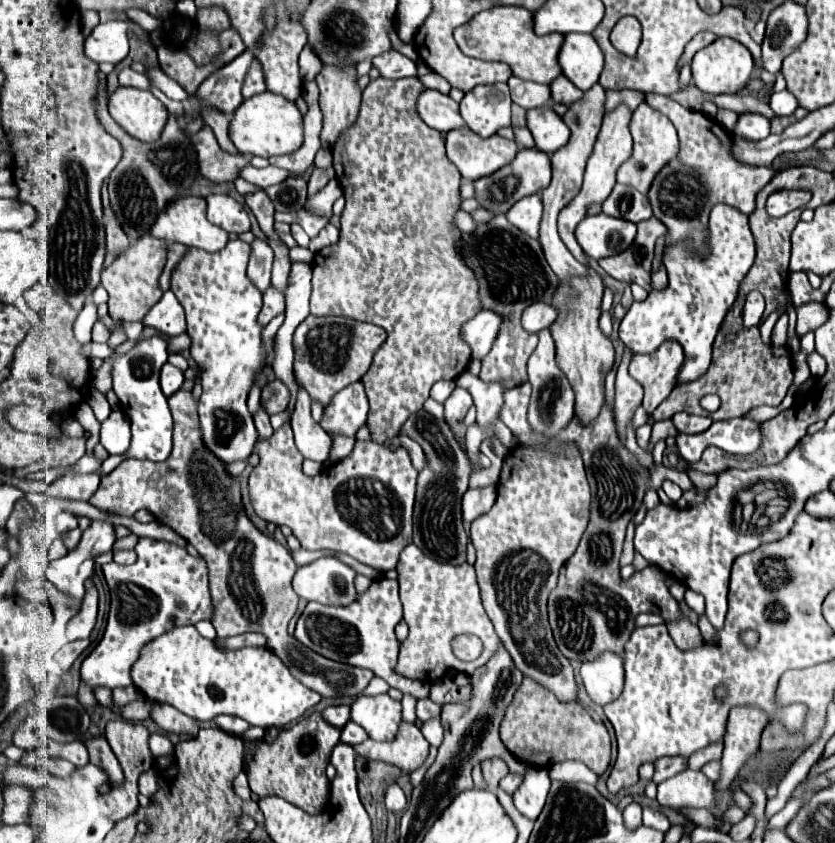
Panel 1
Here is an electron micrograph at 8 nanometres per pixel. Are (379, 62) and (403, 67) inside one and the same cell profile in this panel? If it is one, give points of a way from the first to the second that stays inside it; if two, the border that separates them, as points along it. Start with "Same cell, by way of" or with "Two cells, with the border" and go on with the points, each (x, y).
Same cell, by way of (393, 65)

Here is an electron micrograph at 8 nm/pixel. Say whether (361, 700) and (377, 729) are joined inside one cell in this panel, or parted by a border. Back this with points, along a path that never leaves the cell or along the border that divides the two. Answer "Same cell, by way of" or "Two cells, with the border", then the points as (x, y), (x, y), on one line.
Same cell, by way of (366, 715)

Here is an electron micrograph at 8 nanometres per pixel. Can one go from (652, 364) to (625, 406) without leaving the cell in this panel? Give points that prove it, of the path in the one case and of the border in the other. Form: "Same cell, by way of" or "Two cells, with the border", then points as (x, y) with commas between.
Two cells, with the border (635, 354), (630, 361), (628, 371), (644, 388), (642, 406)

